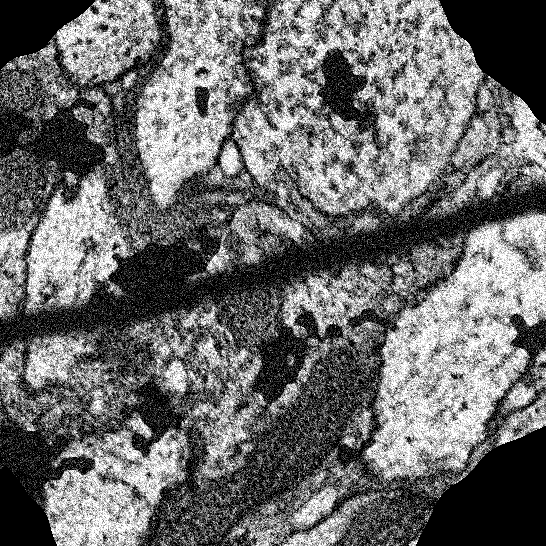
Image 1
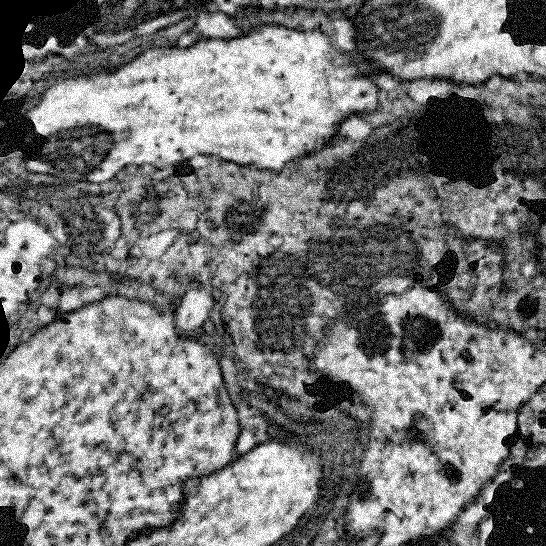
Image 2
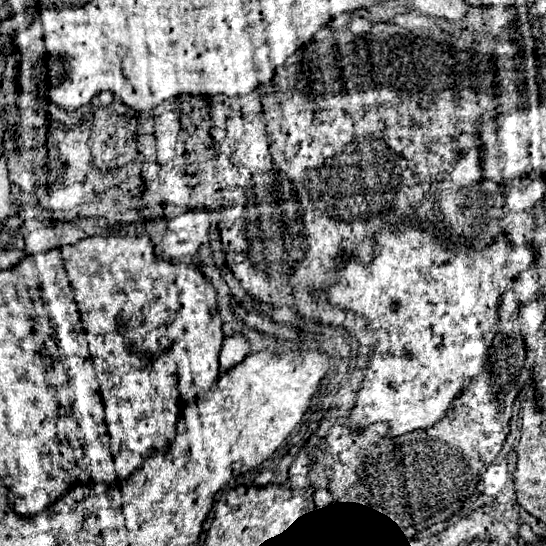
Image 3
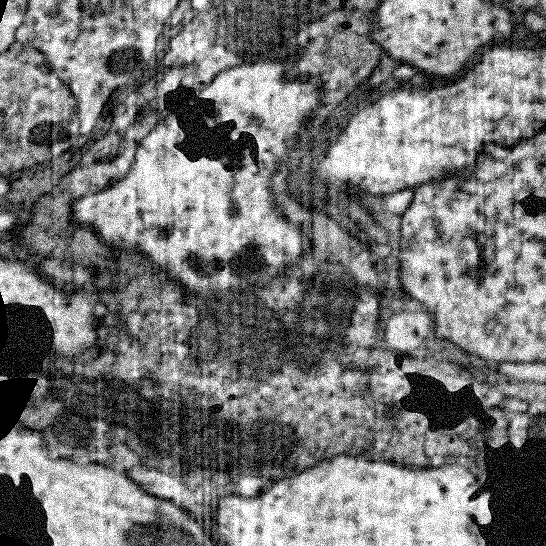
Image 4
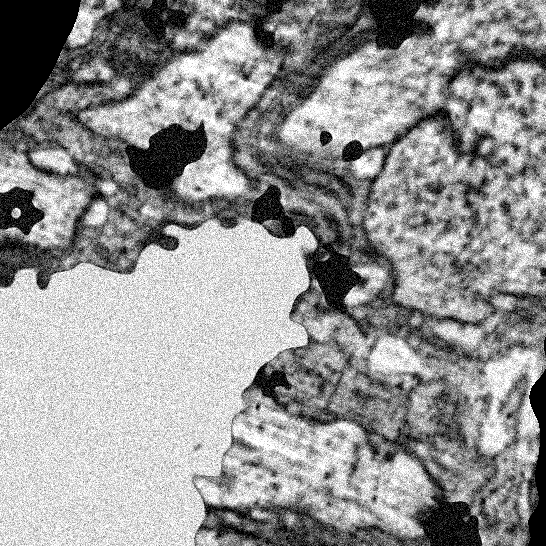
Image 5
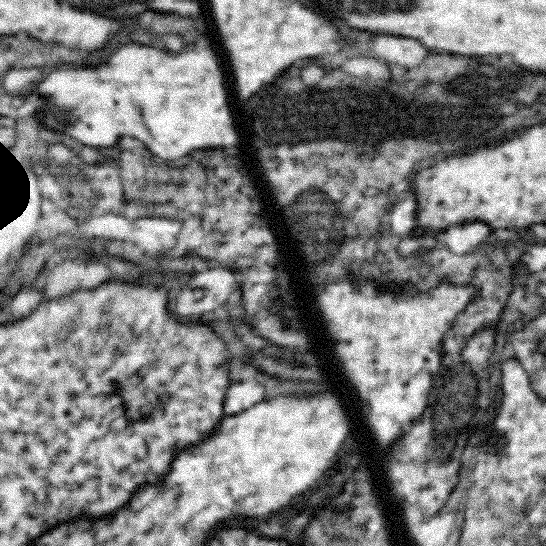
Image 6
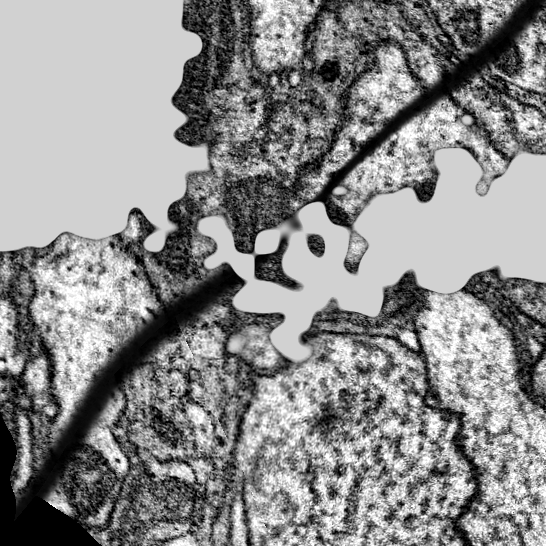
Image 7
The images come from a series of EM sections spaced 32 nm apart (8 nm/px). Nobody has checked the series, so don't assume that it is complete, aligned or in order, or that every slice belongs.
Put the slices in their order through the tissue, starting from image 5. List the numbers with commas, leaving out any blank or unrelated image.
5, 6, 3, 1, 4, 7, 2

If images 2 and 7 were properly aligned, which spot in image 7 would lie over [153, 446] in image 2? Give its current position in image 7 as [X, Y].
[380, 424]

